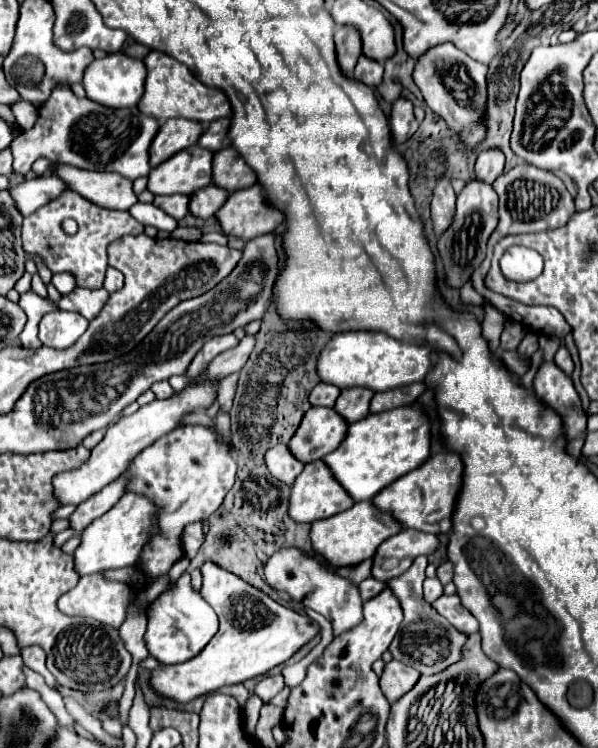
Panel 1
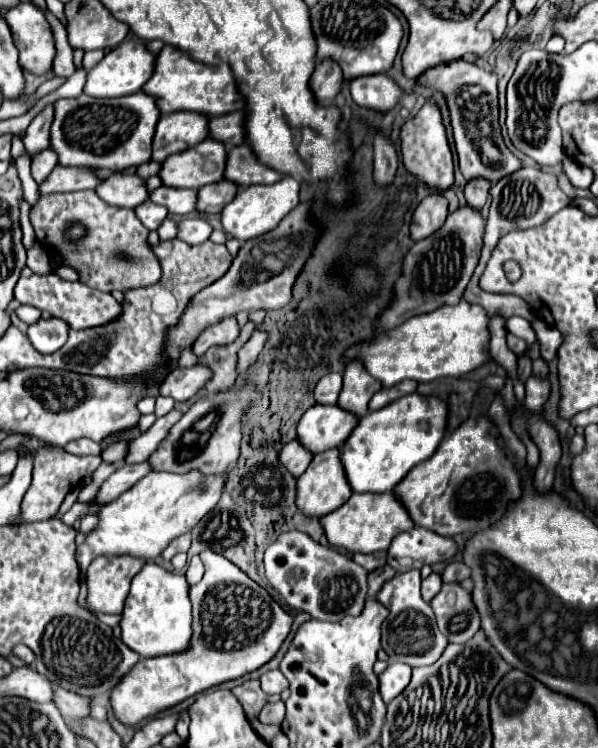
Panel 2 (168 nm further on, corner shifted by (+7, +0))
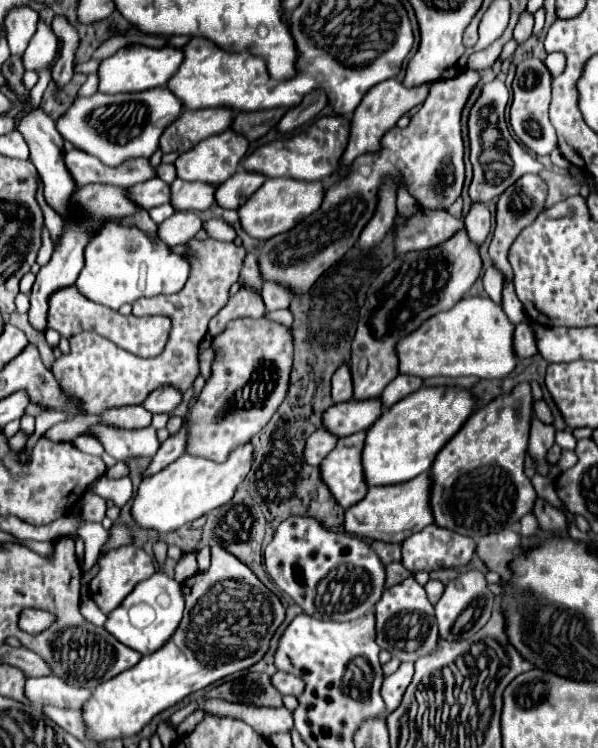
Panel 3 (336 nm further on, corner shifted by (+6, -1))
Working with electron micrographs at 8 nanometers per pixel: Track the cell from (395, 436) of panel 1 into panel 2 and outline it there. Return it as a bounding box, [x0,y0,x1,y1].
[342,393,448,493]

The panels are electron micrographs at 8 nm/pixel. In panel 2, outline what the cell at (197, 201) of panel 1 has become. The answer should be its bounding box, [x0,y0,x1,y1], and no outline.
[198,179,240,213]

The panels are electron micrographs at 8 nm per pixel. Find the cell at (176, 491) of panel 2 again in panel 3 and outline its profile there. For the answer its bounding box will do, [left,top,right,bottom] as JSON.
[131,444,253,534]

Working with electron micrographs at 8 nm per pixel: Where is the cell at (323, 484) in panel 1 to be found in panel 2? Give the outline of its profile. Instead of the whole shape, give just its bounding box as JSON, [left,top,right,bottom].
[298,449,352,517]

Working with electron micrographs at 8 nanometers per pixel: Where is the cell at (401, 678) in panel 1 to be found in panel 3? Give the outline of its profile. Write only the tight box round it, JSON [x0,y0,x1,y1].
[381,662,413,712]

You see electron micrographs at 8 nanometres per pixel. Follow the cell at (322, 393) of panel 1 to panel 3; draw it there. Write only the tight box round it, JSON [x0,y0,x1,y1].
[331,366,353,402]

